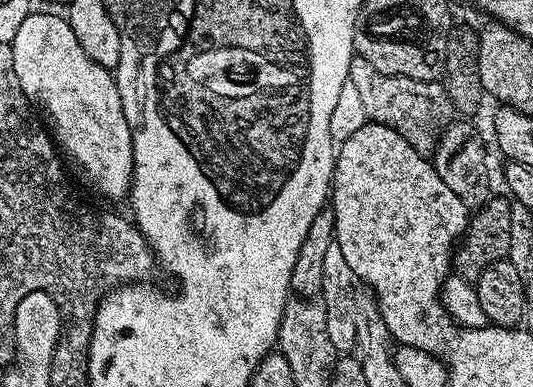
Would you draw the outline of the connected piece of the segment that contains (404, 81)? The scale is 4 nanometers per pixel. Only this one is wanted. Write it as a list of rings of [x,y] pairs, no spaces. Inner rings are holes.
[[[355,55],[351,60],[349,82],[357,88],[365,108],[365,117],[370,122],[392,127],[397,133],[401,133],[401,137],[405,137],[405,141],[409,141],[409,145],[413,145],[413,149],[425,156],[434,152],[443,130],[453,122],[456,114],[442,82],[430,83],[400,75],[386,75],[373,69],[373,65],[369,65],[369,61],[365,61],[365,57],[360,55]]]

